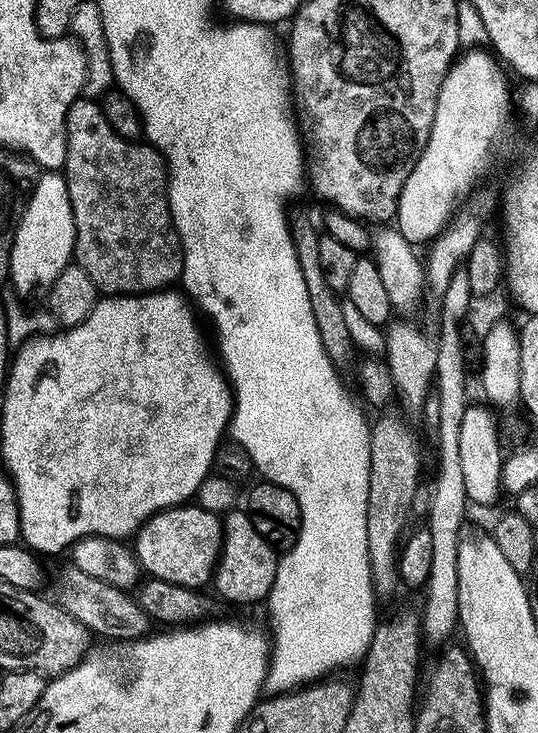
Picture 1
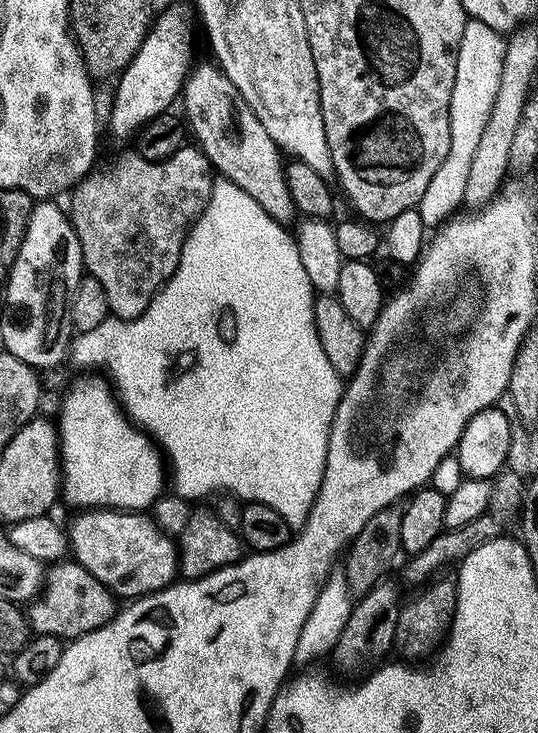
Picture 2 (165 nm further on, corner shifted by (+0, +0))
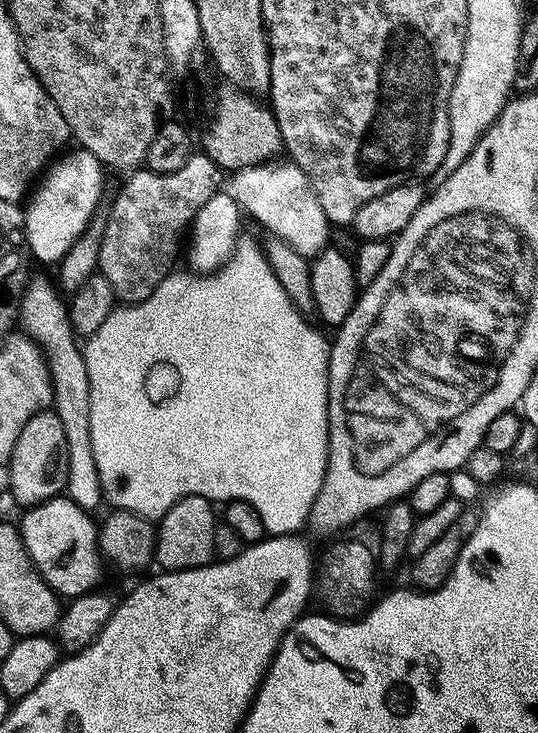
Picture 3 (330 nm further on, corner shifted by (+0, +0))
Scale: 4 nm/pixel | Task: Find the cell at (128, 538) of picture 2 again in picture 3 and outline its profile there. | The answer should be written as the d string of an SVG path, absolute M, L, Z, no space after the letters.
M61 494L44 504L36 504L23 514L25 516L18 523L20 540L36 571L56 591L57 596L71 598L93 591L99 585L96 583L100 580L100 564L102 565L100 534L97 521L92 521L93 513L89 509L78 507L67 495Z

